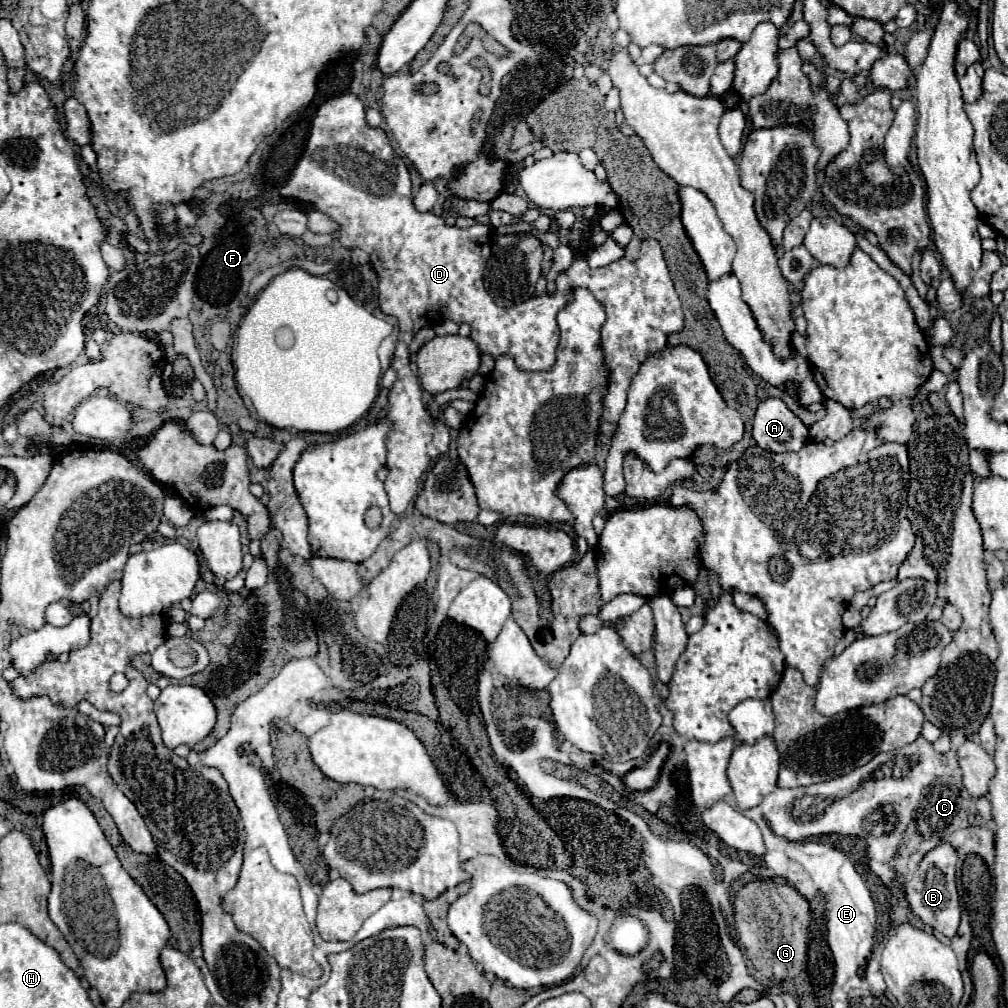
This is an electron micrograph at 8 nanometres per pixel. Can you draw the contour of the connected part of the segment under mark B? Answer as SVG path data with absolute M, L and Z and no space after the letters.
M940 843L924 855L924 859L918 863L918 869L912 875L912 881L904 885L906 901L910 903L912 913L918 919L922 919L924 925L932 927L934 931L944 933L950 939L956 935L960 925L960 900L956 883L954 883L956 861L958 861L958 855L954 847L948 843Z

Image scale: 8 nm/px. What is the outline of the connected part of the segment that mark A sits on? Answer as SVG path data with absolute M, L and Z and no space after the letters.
M766 399L758 405L754 417L754 441L772 453L800 451L808 441L804 423L780 399Z

